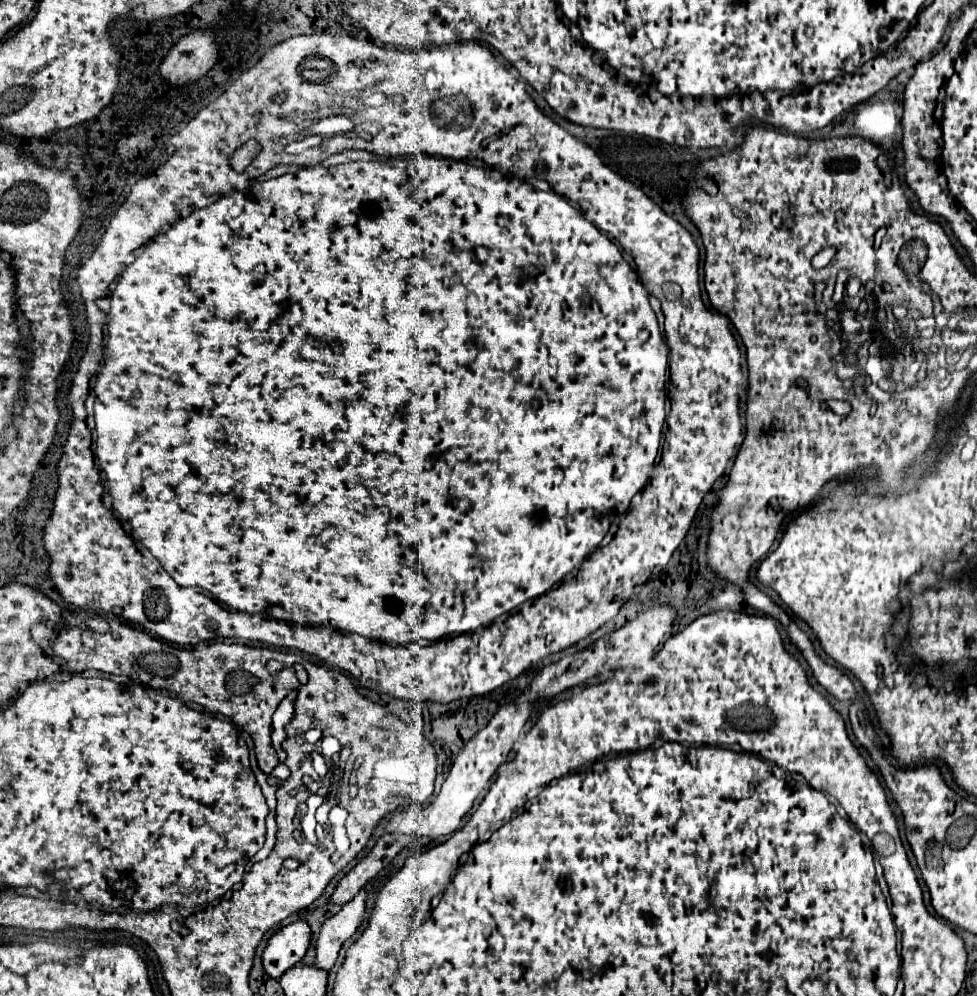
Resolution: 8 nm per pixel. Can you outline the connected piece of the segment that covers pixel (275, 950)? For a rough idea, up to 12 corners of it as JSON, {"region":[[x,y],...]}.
{"region":[[305,920],[283,926],[263,952],[271,978],[295,966],[311,944]]}

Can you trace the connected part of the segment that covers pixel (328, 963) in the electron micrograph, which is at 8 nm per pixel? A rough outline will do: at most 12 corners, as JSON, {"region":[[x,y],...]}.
{"region":[[359,890],[323,922],[315,966],[333,968],[343,942],[363,920],[367,892]]}

